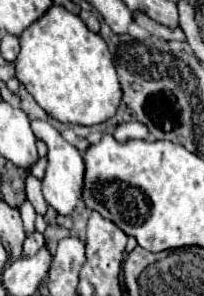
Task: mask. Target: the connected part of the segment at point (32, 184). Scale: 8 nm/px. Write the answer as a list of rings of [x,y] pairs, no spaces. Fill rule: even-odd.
[[[32,165],[26,167],[24,171],[26,171],[26,179],[24,179],[24,183],[26,183],[26,197],[28,197],[30,203],[34,205],[36,213],[44,215],[44,213],[46,213],[46,201],[44,201],[42,191],[40,191],[40,181],[32,175]]]

